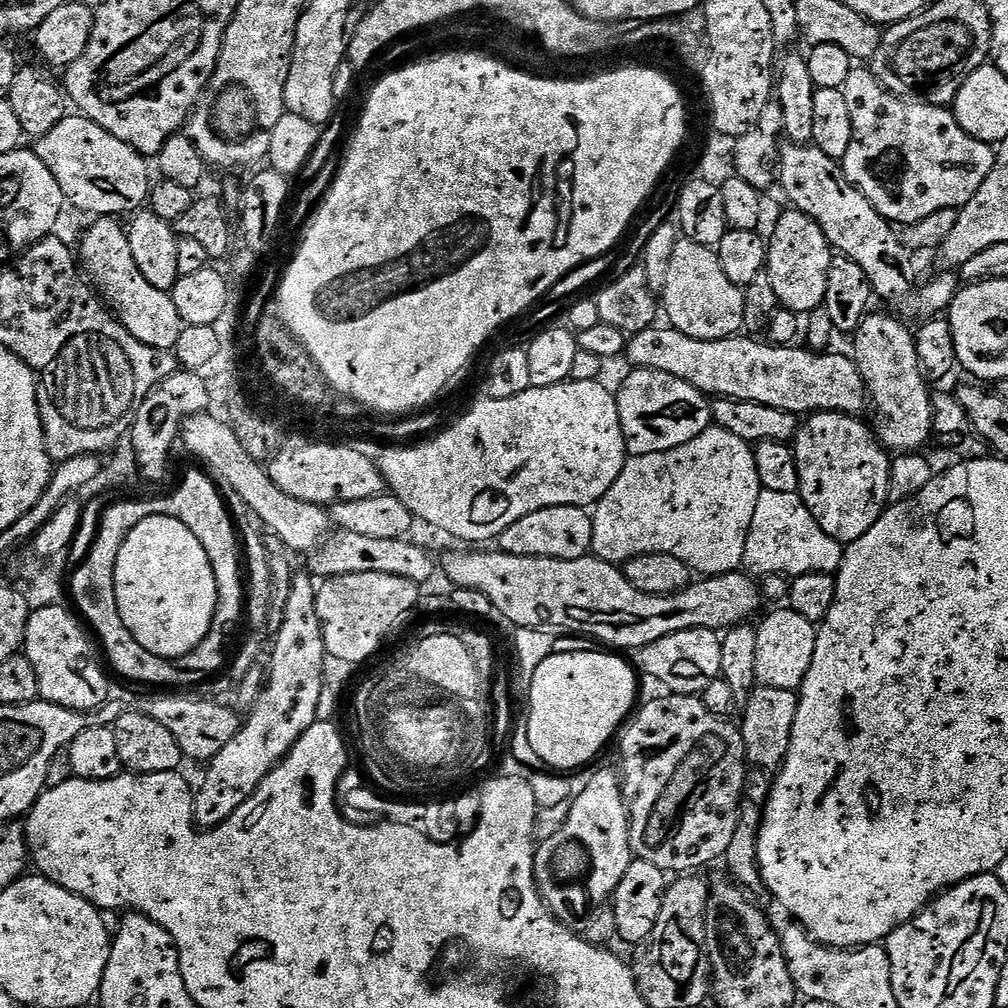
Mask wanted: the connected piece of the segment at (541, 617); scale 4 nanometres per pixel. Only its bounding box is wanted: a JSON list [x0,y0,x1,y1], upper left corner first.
[442,547,760,650]

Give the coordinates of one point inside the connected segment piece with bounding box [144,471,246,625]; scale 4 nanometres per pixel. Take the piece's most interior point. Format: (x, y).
(197, 502)

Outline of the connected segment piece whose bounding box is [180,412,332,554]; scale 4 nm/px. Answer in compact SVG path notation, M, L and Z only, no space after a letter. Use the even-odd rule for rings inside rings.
M207 412L188 416L181 424L181 445L184 444L192 455L208 464L206 466L215 477L225 478L256 516L260 516L265 527L271 533L273 531L286 547L305 554L314 552L331 531L329 513L321 505L302 502L282 491L270 479L267 469L240 445L231 425L212 415Z

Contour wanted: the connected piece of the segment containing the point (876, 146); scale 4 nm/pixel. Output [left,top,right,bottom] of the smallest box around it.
[842,67,996,225]

